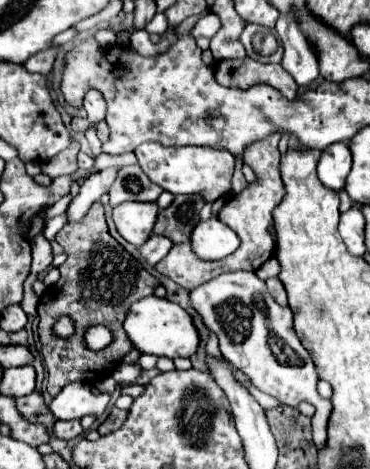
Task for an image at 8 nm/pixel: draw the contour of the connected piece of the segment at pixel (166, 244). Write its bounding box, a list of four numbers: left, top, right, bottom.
[139,236,173,266]

